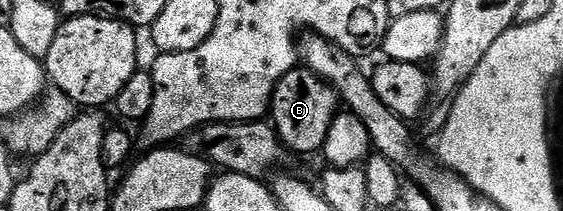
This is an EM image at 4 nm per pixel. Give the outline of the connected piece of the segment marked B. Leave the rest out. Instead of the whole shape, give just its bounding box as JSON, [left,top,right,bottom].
[270,67,338,154]

